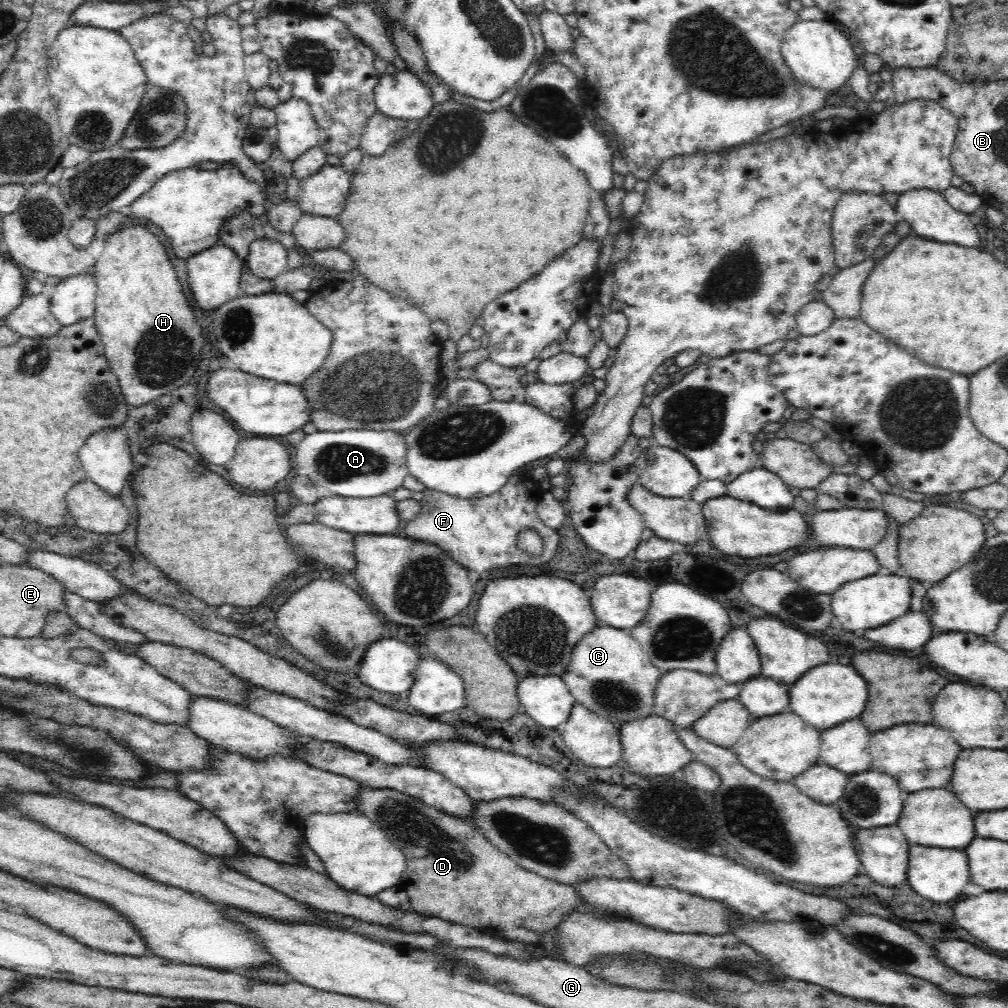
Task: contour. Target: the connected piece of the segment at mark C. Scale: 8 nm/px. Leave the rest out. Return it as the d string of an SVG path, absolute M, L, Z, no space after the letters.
M600 626L574 646L561 677L576 703L620 726L628 720L653 714L654 692L662 675L663 672L650 664L649 656L642 652L639 643L628 632Z

